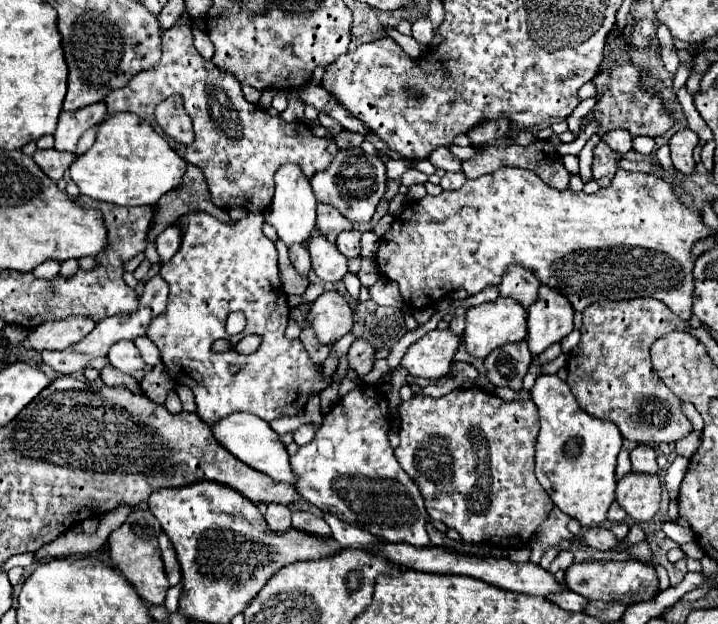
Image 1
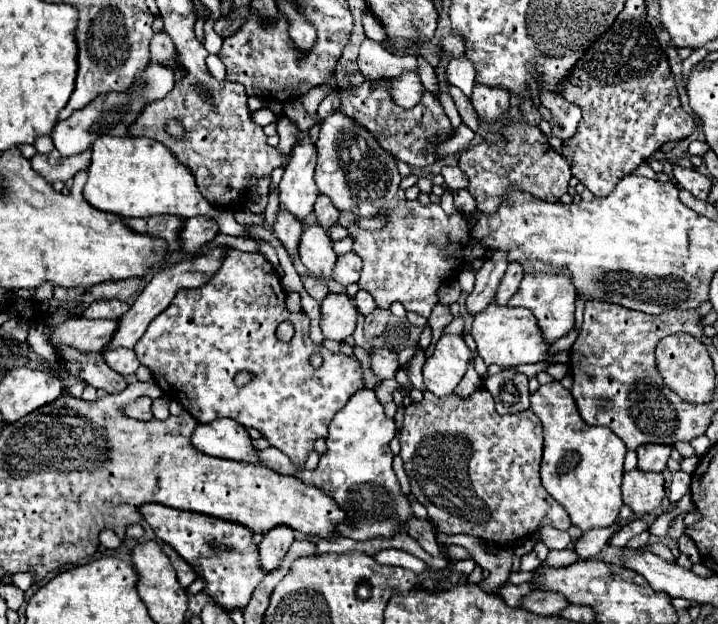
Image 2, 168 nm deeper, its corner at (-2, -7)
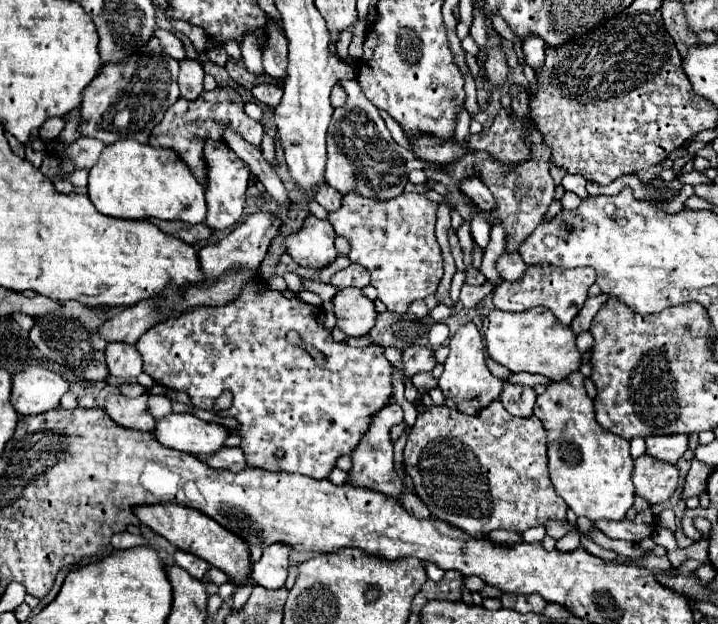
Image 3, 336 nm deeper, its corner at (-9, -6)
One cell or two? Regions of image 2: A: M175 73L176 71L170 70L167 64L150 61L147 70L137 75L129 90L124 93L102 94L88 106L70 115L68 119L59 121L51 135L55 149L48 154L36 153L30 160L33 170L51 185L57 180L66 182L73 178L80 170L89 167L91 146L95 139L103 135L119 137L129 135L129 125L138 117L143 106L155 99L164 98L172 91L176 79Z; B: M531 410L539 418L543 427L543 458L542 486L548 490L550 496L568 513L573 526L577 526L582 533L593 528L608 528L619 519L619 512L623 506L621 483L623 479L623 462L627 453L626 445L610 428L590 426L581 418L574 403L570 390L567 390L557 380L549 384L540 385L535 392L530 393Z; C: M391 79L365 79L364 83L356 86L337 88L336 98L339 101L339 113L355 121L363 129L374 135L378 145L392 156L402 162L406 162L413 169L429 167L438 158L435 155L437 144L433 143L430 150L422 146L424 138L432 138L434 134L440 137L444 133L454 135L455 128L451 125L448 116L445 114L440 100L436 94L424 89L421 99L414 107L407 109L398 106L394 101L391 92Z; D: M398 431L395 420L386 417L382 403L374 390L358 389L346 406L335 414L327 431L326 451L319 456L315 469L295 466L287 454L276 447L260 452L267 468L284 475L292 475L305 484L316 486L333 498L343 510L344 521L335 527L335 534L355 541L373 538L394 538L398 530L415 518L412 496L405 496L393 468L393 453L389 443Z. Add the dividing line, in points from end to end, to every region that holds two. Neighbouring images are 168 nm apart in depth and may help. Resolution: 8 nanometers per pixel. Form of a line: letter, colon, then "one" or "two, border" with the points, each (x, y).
A: two, border (55, 148), (63, 156), (74, 155), (90, 149)
B: one
C: one
D: one

